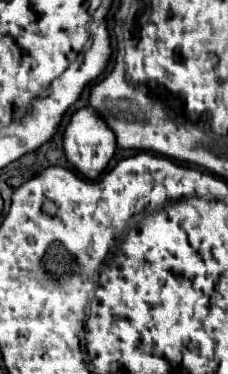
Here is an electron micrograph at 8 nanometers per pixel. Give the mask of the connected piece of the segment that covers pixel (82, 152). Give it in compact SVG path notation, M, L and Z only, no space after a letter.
M83 107L77 113L73 113L65 135L63 135L63 147L65 147L65 155L71 161L71 165L77 167L79 173L83 173L87 179L97 179L101 175L101 171L107 167L109 159L115 153L117 141L115 141L115 133L111 131L111 127L105 123L105 119L91 107Z

